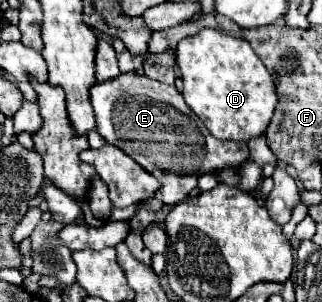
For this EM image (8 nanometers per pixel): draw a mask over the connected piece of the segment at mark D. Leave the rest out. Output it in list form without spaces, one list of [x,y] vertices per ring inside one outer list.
[[[204,28],[200,34],[184,38],[178,44],[176,62],[182,70],[184,80],[184,100],[186,104],[196,112],[196,116],[204,122],[208,132],[218,140],[234,140],[234,142],[248,142],[252,138],[258,138],[266,132],[266,126],[270,124],[270,118],[274,114],[274,106],[278,102],[276,86],[272,74],[266,70],[262,60],[256,56],[252,46],[242,40],[234,38],[230,34],[224,34],[220,30],[208,30]]]

